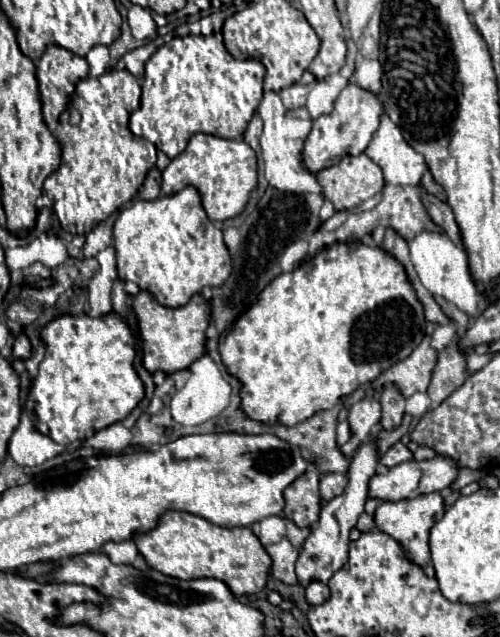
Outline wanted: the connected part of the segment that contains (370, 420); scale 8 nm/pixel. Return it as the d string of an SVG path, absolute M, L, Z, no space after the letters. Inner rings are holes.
M362 398L360 402L352 404L348 412L348 424L352 430L352 438L342 446L342 454L350 458L356 452L356 448L370 438L378 422L380 422L380 402L376 398Z

